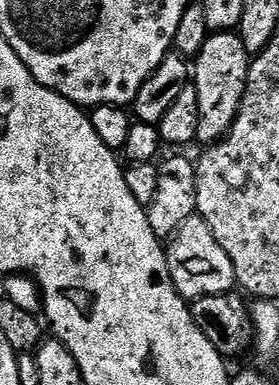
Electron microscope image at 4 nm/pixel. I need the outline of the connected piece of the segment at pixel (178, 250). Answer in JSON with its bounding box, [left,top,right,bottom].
[166,215,237,301]

